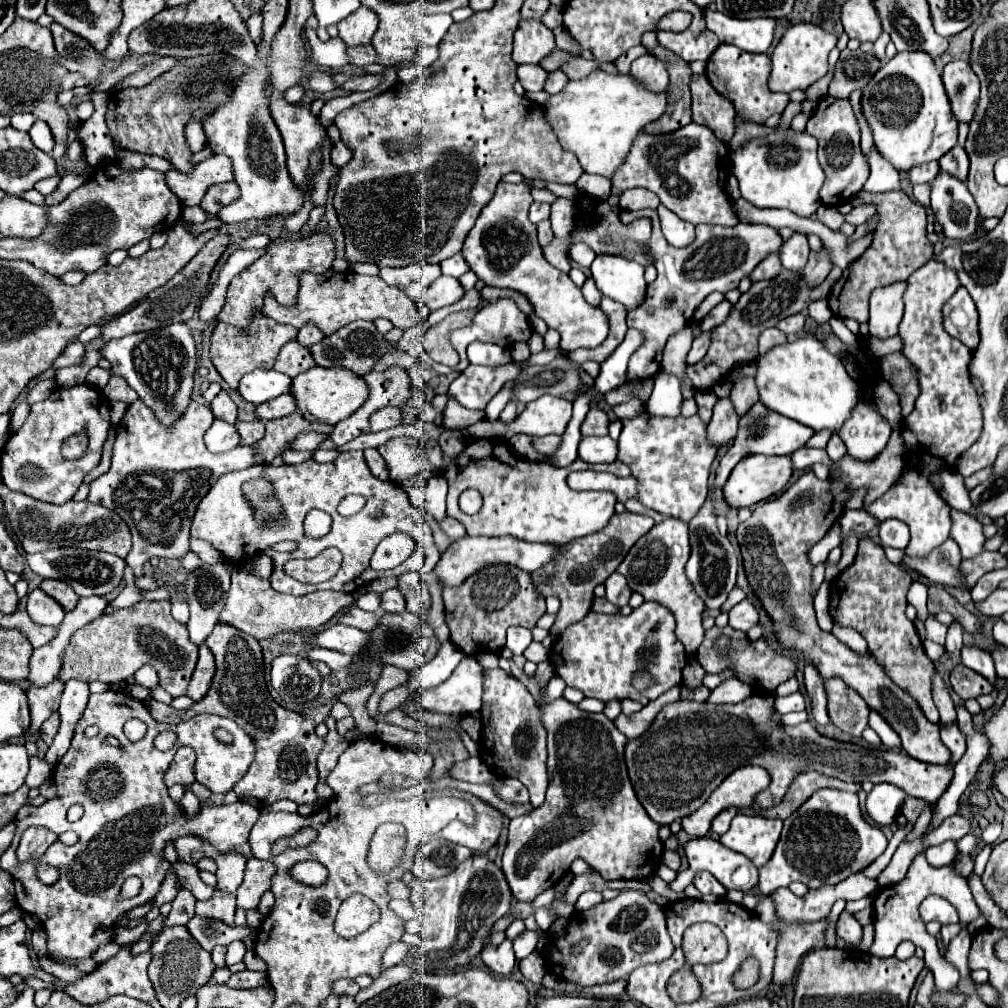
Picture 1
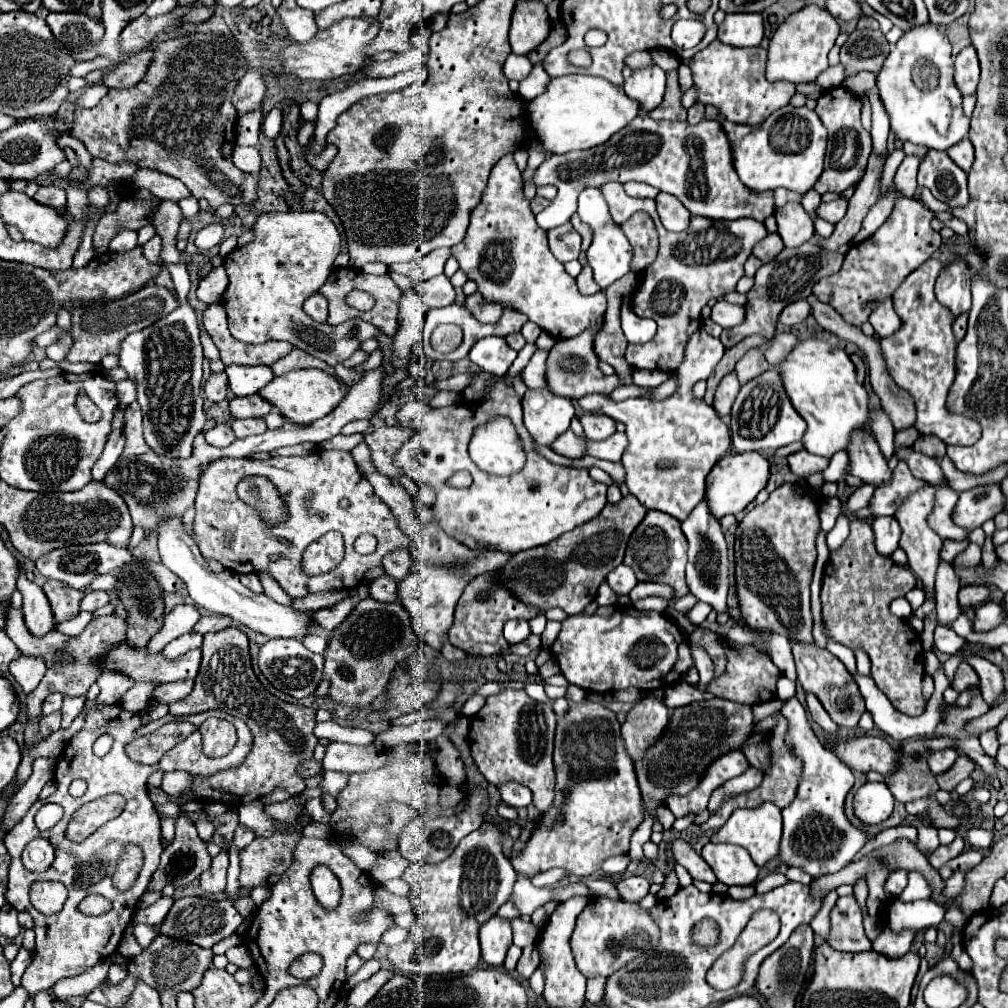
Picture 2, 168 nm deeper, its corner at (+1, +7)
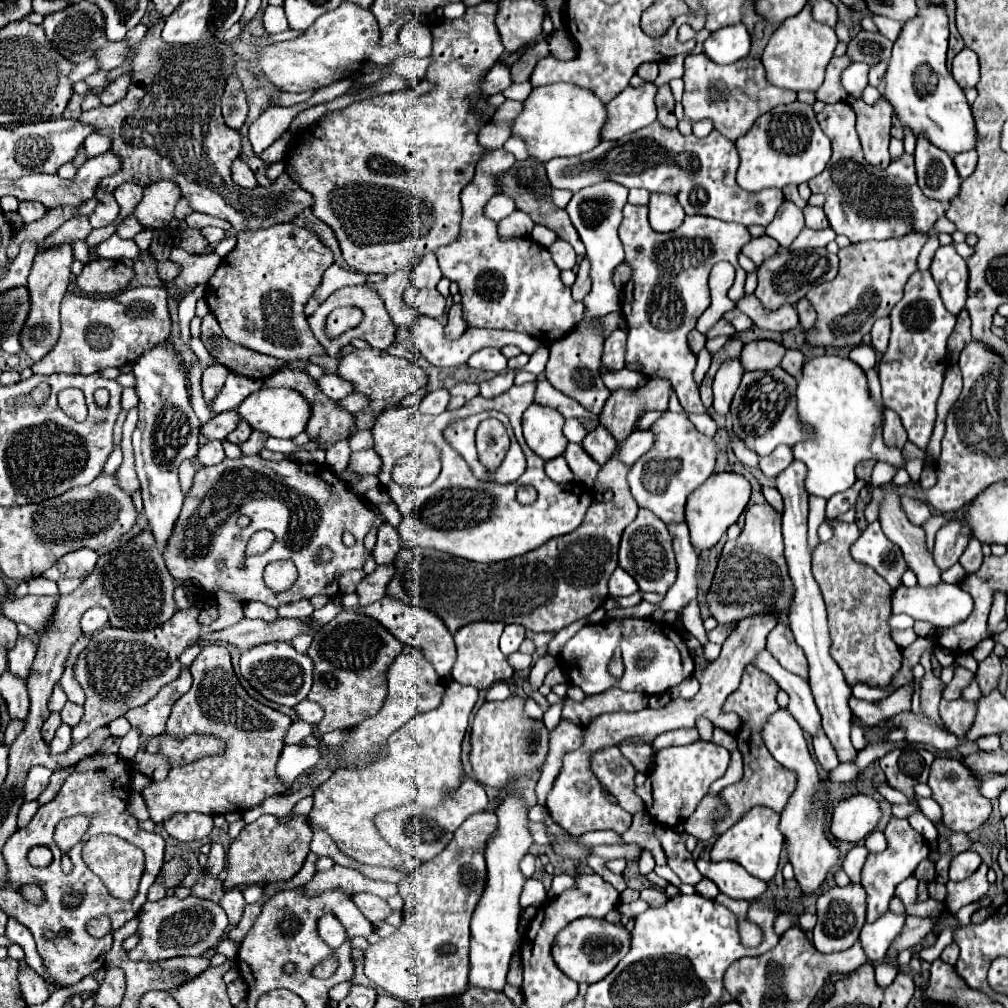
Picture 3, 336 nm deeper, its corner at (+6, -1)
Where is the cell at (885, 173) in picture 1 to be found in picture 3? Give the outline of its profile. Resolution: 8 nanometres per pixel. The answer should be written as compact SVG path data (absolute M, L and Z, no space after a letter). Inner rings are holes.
M852 63L844 73L842 73L842 85L846 91L854 97L860 97L862 89L868 85L868 69L870 65L866 63Z

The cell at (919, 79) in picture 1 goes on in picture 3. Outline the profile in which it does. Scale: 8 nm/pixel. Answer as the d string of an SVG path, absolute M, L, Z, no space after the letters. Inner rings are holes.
M930 3L918 9L914 19L908 19L894 43L892 57L888 61L888 71L884 77L884 97L892 103L896 117L904 127L912 129L916 135L926 133L926 137L944 149L950 155L958 155L962 151L976 149L976 125L972 117L972 109L964 97L964 91L958 87L954 77L946 69L946 49L948 49L948 13L944 3Z

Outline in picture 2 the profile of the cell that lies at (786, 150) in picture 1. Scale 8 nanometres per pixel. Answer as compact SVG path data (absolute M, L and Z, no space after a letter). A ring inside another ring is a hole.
M785 105L781 109L777 109L765 123L749 127L749 125L737 125L737 123L723 123L723 129L729 137L731 143L731 151L733 151L733 163L735 163L735 171L741 179L741 183L753 191L773 191L777 187L785 187L789 191L801 193L805 195L809 189L813 189L813 185L817 183L817 179L821 177L823 171L823 159L825 159L825 147L827 147L827 129L821 125L819 117L815 115L815 111L809 111L807 107L791 107Z

